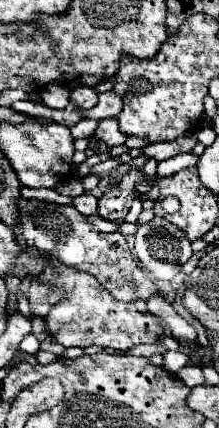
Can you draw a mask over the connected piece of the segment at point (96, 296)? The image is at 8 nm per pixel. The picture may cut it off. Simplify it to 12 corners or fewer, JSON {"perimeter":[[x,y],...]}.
{"perimeter":[[47,256],[67,296],[45,318],[61,346],[159,344],[161,324]]}

